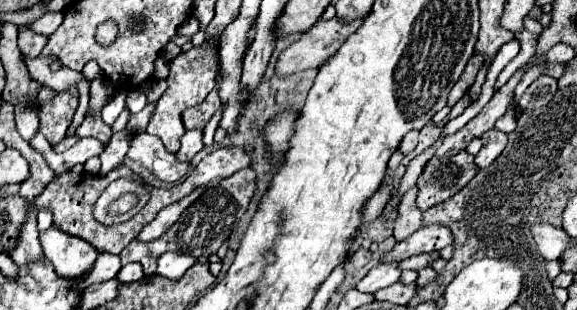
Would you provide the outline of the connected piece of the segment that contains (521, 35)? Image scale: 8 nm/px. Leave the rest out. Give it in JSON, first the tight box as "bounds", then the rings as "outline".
{"bounds":[496,29,538,89],"outline":[[[520,29],[520,31],[516,31],[514,33],[514,37],[520,41],[520,53],[502,69],[502,73],[498,75],[498,81],[496,81],[496,89],[500,89],[520,67],[524,67],[530,59],[532,59],[532,55],[536,53],[536,43],[538,43],[538,35],[534,35],[534,33],[528,33],[528,31],[524,31],[524,29]]]}

